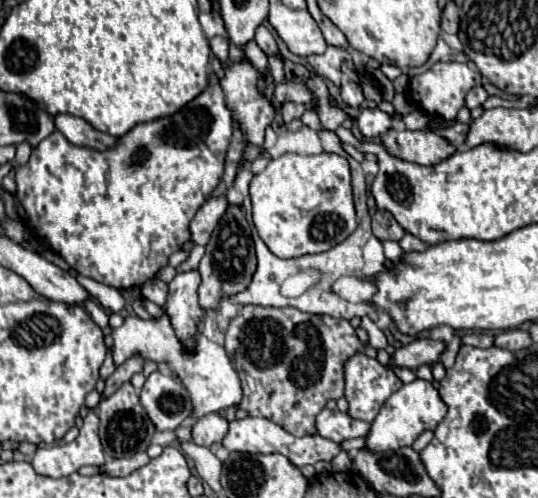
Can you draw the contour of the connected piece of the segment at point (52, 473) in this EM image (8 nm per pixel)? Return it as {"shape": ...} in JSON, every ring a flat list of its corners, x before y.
{"shape":[[88,412,80,434,74,442,66,446,38,448,32,460,32,468,40,476,62,478,74,474,82,466,102,466,104,452,98,438,98,416]]}

